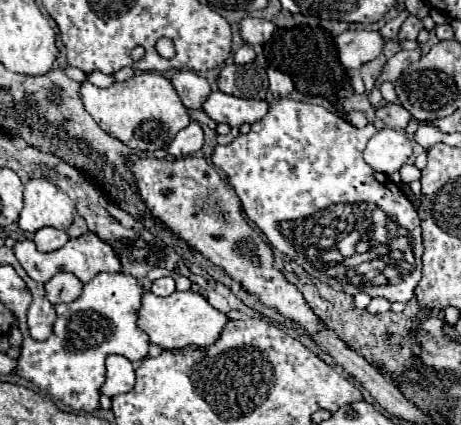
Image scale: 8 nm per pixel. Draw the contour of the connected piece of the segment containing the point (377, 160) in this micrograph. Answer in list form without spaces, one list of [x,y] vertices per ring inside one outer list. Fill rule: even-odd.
[[[381,129],[377,131],[365,151],[363,151],[363,159],[369,167],[373,167],[373,171],[391,175],[397,169],[401,169],[401,165],[411,157],[411,141],[405,137],[403,131],[395,131],[395,129]]]

